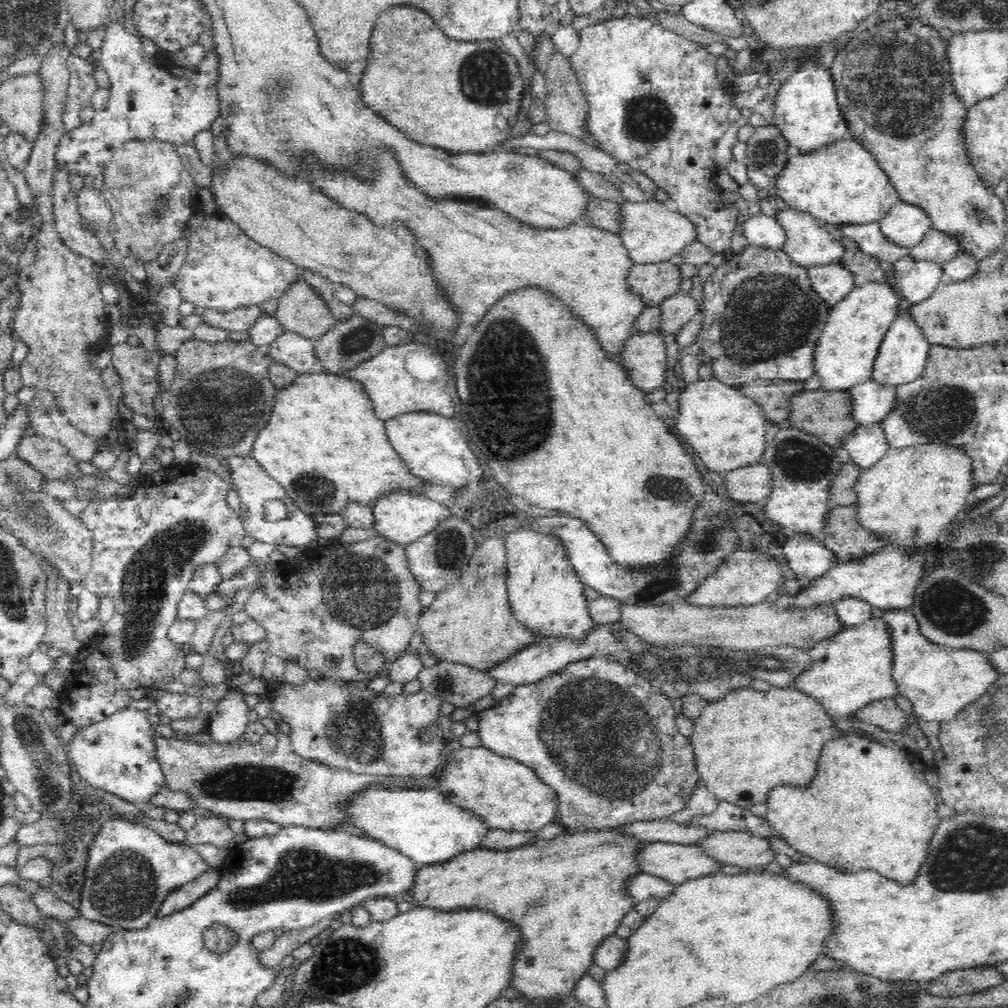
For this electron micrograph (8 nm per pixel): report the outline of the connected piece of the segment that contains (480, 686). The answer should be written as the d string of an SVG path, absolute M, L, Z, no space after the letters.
M446 659L422 670L418 680L430 694L460 708L467 708L490 696L498 686L498 679L488 671Z

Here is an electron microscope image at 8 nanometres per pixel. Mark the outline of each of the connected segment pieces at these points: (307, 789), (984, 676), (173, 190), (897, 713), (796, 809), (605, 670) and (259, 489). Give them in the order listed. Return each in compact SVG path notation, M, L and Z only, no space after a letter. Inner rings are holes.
M279 733L277 735L277 747L272 754L268 754L263 749L260 748L259 743L250 743L246 741L242 735L238 740L232 742L220 742L217 744L212 744L212 746L206 746L205 744L198 744L196 742L186 742L182 741L178 735L178 740L172 740L170 738L162 737L161 735L156 738L158 741L158 757L162 761L165 771L168 776L168 787L174 791L185 791L196 801L201 803L201 807L208 809L211 814L218 814L219 816L224 816L226 818L242 819L243 821L249 821L252 819L272 821L282 827L292 827L292 826L304 826L310 829L317 830L338 830L338 828L344 828L344 826L352 826L354 821L352 821L352 811L355 806L355 801L362 797L367 791L371 789L386 789L386 791L418 791L418 790L432 790L432 788L439 788L438 783L440 783L441 776L438 772L433 772L428 774L428 776L423 776L422 774L406 774L406 776L397 776L396 774L365 774L364 772L352 771L348 768L336 768L330 764L320 761L316 758L304 758L302 755L296 753L291 745L291 740L289 735L284 733Z
M885 610L882 615L888 619L894 627L894 679L898 681L903 696L909 698L914 707L914 712L926 720L950 721L954 720L962 710L982 700L990 692L990 688L1004 674L996 667L996 663L990 659L988 652L964 647L963 649L952 648L936 644L928 640L921 632L918 619L914 613L902 612L900 610Z
M126 141L113 154L112 162L107 164L103 174L104 185L100 189L103 197L109 202L114 212L116 232L112 234L116 248L124 257L136 257L145 263L158 260L164 252L164 246L178 240L184 232L190 216L194 214L194 191L196 190L193 176L176 153L176 146L166 142Z
M884 698L870 702L856 712L856 720L871 723L890 732L903 731L908 727L910 715L900 708L896 698Z
M850 732L848 736L828 739L822 745L817 766L816 778L808 786L782 783L770 790L766 820L791 847L814 861L843 871L872 869L898 882L911 881L940 822L936 811L940 801L936 789L926 782L922 761L899 745Z
M594 657L570 664L568 668L560 670L558 674L546 676L544 680L536 679L516 686L510 695L500 699L496 705L476 713L479 722L478 734L482 745L498 754L512 755L512 758L520 759L522 763L535 768L544 782L557 790L560 798L559 821L565 829L577 829L579 832L590 829L626 828L634 822L664 821L672 818L674 814L678 814L688 806L696 790L699 790L698 784L701 782L701 777L696 769L691 740L690 737L684 736L676 725L677 715L673 699L668 694L664 694L661 689L654 690L651 679L634 672L628 667L628 663L621 662L620 657Z
M232 456L227 461L233 484L237 486L236 490L240 497L240 517L245 522L244 528L248 536L266 544L276 546L286 544L286 546L294 546L294 548L306 547L320 538L316 517L313 514L305 513L300 505L296 504L296 501L288 495L288 491L282 486L282 483L270 476L258 459L253 456L248 458ZM269 499L281 499L287 504L287 516L281 522L268 522L264 518L263 505Z

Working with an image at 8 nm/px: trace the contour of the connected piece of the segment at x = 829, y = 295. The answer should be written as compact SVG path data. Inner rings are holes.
M841 263L808 267L808 273L817 294L832 306L843 302L857 288L854 271Z

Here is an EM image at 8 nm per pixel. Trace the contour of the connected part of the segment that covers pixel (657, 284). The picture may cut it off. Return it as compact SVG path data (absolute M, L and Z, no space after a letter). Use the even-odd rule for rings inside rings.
M674 262L638 263L632 268L628 283L643 294L647 307L656 307L680 293L684 276L680 265Z

